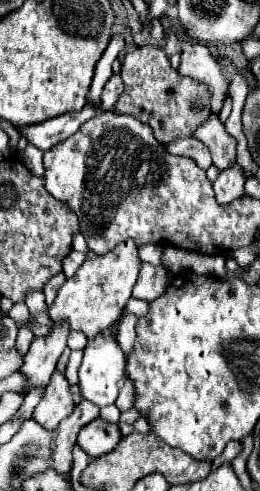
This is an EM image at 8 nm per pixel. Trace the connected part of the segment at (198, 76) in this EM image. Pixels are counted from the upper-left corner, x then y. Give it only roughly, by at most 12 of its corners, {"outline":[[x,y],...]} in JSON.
{"outline":[[201,43],[181,47],[179,75],[205,85],[217,113],[229,91],[219,61]]}

